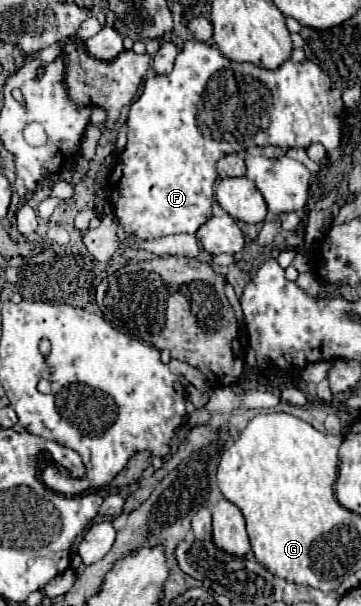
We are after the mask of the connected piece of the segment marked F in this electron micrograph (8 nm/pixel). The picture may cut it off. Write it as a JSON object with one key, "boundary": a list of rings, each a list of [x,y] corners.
{"boundary":[[[186,40],[180,46],[180,52],[176,56],[174,62],[174,70],[170,74],[148,74],[146,82],[144,82],[144,90],[140,94],[140,98],[130,106],[128,112],[128,144],[110,176],[110,200],[114,204],[116,210],[116,218],[120,222],[120,226],[124,228],[126,234],[132,234],[136,238],[142,240],[154,240],[160,236],[168,236],[168,234],[194,234],[210,216],[210,208],[214,202],[214,182],[218,178],[216,174],[216,162],[232,152],[240,152],[246,148],[246,144],[256,136],[256,134],[266,134],[266,140],[272,146],[280,146],[280,148],[308,148],[312,144],[322,144],[326,148],[326,152],[334,152],[340,148],[342,144],[342,136],[344,136],[344,120],[342,120],[342,110],[344,110],[344,102],[342,102],[342,88],[336,88],[336,84],[332,84],[332,78],[312,60],[302,60],[302,62],[292,62],[286,60],[280,68],[276,70],[266,70],[262,66],[250,64],[250,62],[232,62],[226,56],[222,56],[222,52],[214,46],[214,44],[204,44],[198,40]]]}

